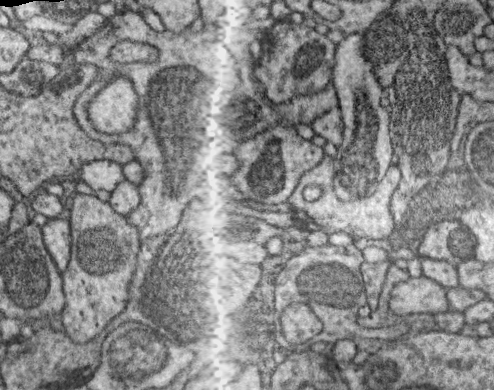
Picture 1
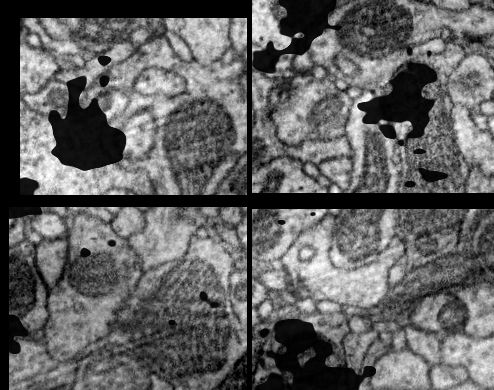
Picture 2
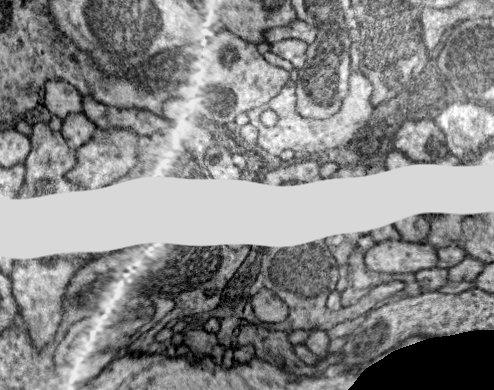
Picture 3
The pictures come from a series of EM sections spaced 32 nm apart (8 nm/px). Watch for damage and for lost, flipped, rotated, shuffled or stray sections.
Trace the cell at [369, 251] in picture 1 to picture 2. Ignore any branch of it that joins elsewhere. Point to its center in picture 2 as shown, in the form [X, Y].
[357, 324]

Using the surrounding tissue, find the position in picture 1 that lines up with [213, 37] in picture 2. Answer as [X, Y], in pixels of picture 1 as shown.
[184, 4]

